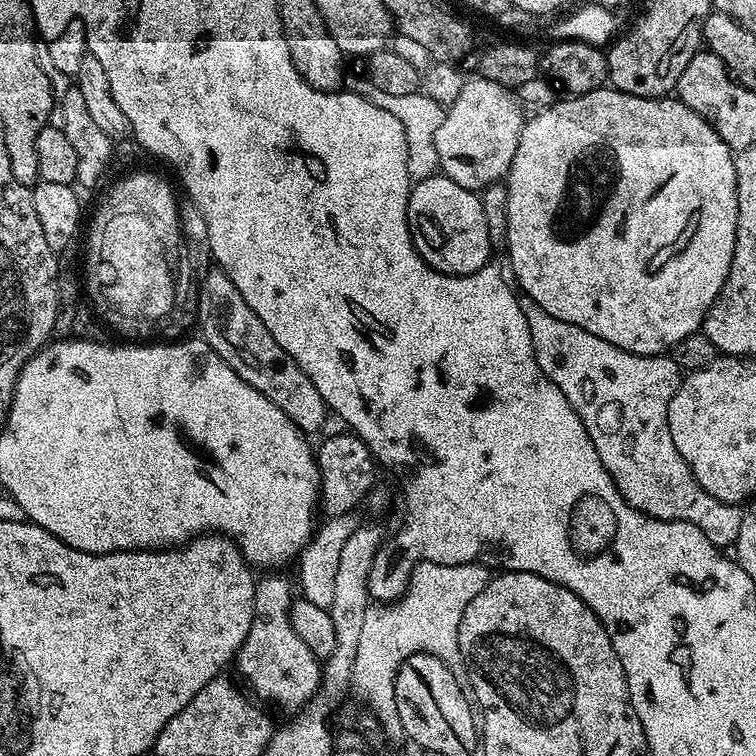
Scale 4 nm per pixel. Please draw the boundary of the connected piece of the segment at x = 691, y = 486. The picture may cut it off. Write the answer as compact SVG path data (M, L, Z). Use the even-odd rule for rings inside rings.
M526 295L520 296L522 314L526 314L526 326L530 326L530 338L534 342L534 354L538 366L566 394L574 410L582 418L590 438L594 442L594 450L598 450L598 458L602 466L615 482L616 489L631 508L652 516L655 520L681 520L690 522L710 538L717 548L724 550L735 545L738 530L742 530L744 512L737 505L727 504L714 498L694 478L690 466L678 454L678 446L674 446L674 438L670 438L668 425L668 407L674 394L680 389L682 373L672 361L671 355L639 356L630 354L594 334L590 330L582 330L582 326L570 326L570 322L562 322L562 318L554 318L554 314L546 314Z

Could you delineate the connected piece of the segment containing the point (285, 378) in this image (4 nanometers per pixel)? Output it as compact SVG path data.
M213 270L202 276L198 287L199 300L196 306L196 319L198 328L204 331L201 332L203 339L207 340L208 345L235 370L238 378L242 378L250 386L254 386L254 390L266 394L266 398L270 398L270 402L274 402L274 406L278 406L278 410L282 410L282 414L286 414L286 418L290 418L290 422L294 422L294 426L298 426L301 432L305 434L319 433L324 419L330 413L322 394L318 394L318 390L314 390L314 382L310 382L310 378L306 378L304 371L297 366L296 360L290 358L286 354L286 350L282 350L282 346L278 346L278 342L274 342L274 334L270 334L270 330L266 330L266 326L262 326L262 318L258 318L258 314L254 314L254 310L250 310L250 306L246 306L246 298L242 298L242 294L238 294L238 286L234 286L234 282L230 282L230 278L224 272Z

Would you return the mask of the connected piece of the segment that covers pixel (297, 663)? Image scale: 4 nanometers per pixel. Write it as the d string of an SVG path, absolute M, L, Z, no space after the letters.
M272 570L257 579L250 634L246 634L240 651L234 657L234 668L240 671L241 678L248 683L247 691L257 701L269 700L270 703L285 708L288 714L295 714L313 703L315 696L312 695L321 691L322 660L312 653L310 646L306 646L306 642L302 642L302 638L298 638L298 632L294 630L294 584L284 574L283 571Z

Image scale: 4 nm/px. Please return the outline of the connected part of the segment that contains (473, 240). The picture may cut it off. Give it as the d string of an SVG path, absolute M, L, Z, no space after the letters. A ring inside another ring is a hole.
M437 174L413 183L412 192L408 195L408 225L414 246L418 254L431 268L444 272L448 276L469 276L489 263L493 250L486 228L486 214L482 210L479 195L471 188L458 186L450 177Z

